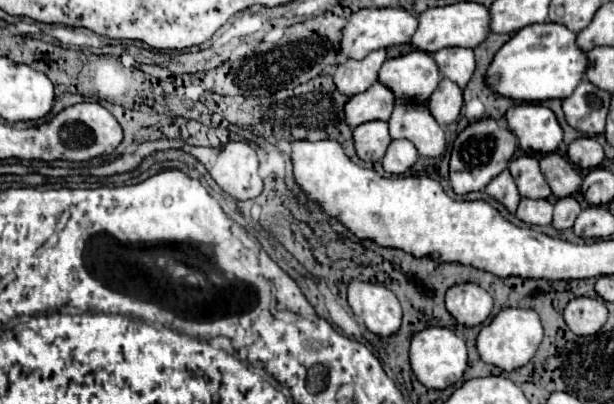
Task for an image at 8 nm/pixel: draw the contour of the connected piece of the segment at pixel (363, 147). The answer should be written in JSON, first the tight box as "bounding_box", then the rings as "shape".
{"bounding_box":[353,120,391,162],"shape":[[[373,120],[373,122],[359,124],[353,130],[353,140],[355,140],[355,150],[361,160],[365,162],[381,160],[387,152],[387,146],[391,144],[387,122]]]}

